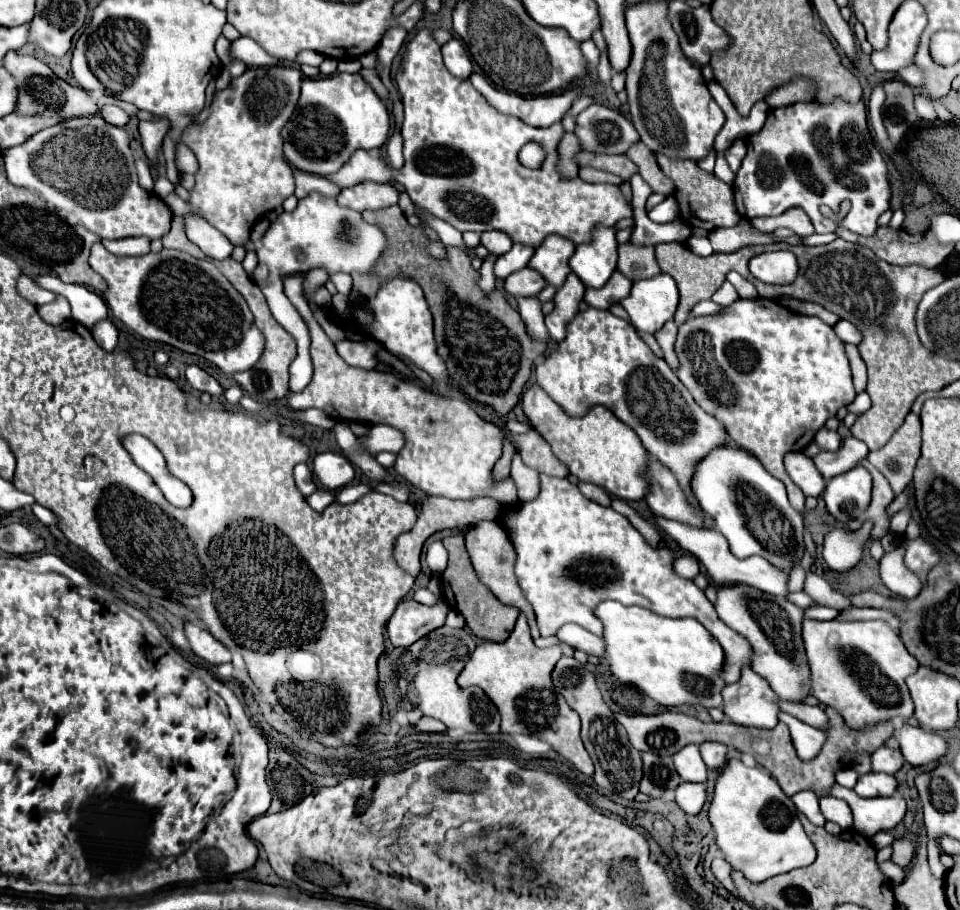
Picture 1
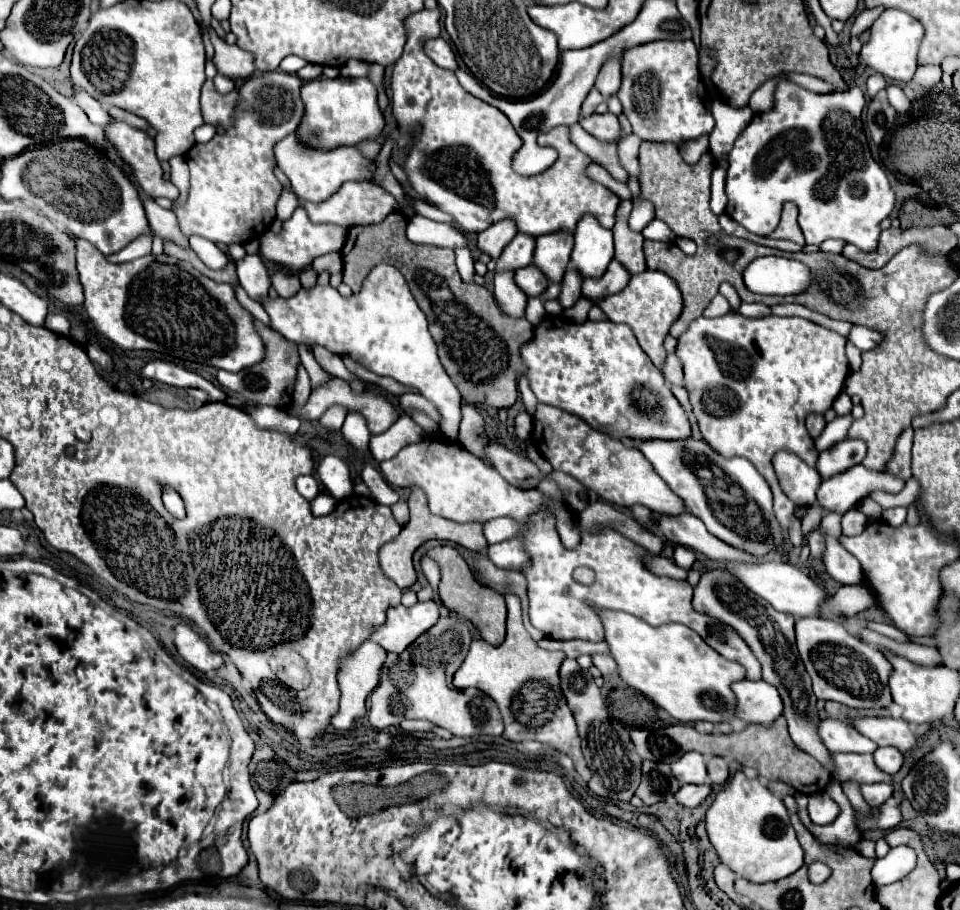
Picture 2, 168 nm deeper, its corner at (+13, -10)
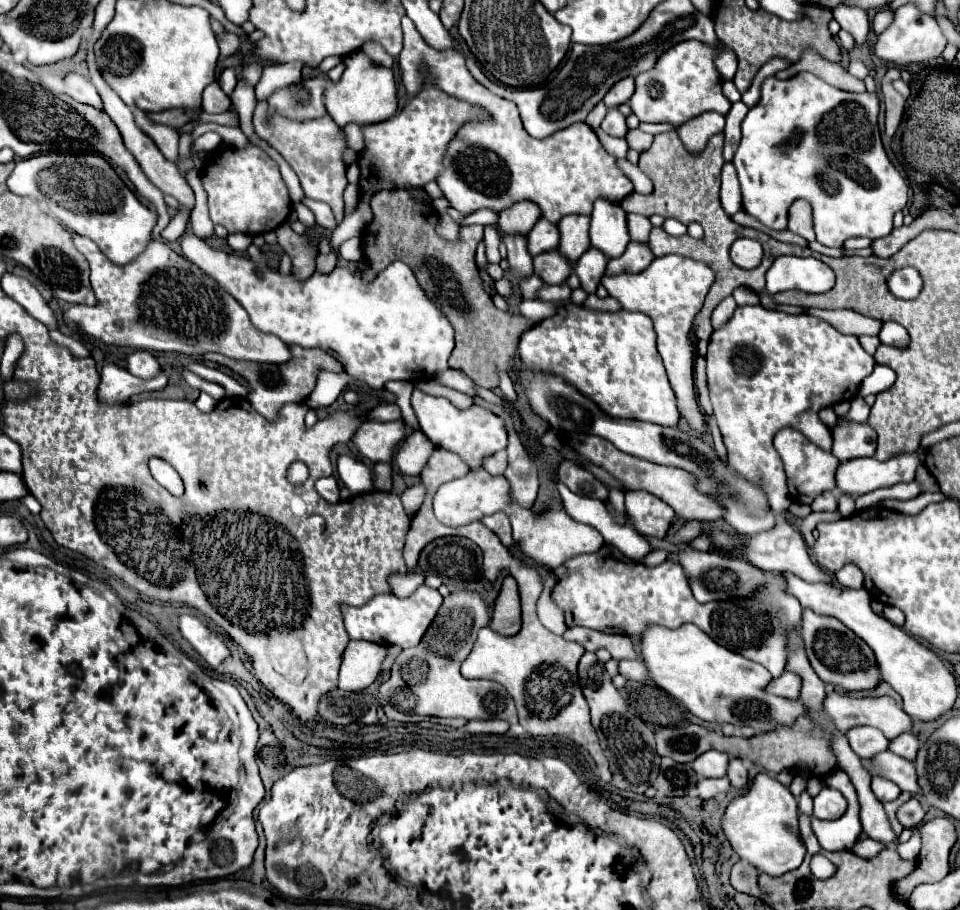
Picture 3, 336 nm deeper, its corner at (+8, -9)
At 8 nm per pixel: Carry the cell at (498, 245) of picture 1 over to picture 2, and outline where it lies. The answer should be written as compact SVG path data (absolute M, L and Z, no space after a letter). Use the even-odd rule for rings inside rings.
M513 219L509 221L497 221L495 225L487 227L485 231L479 233L477 245L481 251L489 253L493 259L497 259L501 255L501 251L505 249L505 245L517 235L517 225Z

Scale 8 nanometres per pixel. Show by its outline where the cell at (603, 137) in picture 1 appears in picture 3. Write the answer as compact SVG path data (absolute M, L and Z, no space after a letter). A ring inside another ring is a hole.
M610 108L606 118L602 120L602 130L610 136L626 136L626 132L628 132L626 118L616 108Z

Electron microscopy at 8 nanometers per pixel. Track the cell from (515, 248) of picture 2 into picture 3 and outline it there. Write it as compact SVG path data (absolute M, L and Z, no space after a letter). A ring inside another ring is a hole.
M540 218L536 226L526 234L526 242L528 242L526 248L532 256L538 256L542 252L554 250L558 246L558 240L560 240L560 234L556 224L550 224L548 220Z

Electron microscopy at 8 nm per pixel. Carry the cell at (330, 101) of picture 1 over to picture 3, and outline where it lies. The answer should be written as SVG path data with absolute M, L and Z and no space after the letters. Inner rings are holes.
M354 52L346 58L346 70L338 82L330 82L324 90L324 104L328 114L334 118L336 124L346 126L350 122L366 126L384 122L394 116L398 108L396 100L396 84L394 74L388 68L374 66L362 52Z

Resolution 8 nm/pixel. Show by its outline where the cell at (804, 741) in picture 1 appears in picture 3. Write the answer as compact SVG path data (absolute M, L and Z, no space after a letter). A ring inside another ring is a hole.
M884 750L876 756L870 758L872 766L874 766L874 776L880 776L880 778L886 778L886 780L892 780L894 784L898 784L904 792L912 792L912 794L918 794L920 788L918 788L918 782L916 782L916 768L914 768L914 762L910 760L902 760L900 756Z

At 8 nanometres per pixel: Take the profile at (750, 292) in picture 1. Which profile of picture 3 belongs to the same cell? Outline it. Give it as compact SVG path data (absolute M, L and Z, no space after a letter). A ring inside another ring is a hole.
M736 288L732 292L732 296L734 296L738 306L756 306L756 304L760 304L760 298L752 290L748 290L748 288Z

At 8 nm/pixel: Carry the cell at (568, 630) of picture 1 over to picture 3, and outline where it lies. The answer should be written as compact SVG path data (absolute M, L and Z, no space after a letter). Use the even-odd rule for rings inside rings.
M620 660L618 672L628 680L646 680L648 672L640 660Z

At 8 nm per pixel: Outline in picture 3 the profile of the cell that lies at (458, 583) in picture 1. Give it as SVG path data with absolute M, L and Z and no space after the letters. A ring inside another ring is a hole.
M512 576L504 578L500 596L494 602L490 628L502 636L514 636L520 630L520 596Z

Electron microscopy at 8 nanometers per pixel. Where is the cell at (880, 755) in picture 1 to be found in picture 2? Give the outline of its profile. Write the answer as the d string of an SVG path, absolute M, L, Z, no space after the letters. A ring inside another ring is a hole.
M879 747L873 753L873 757L875 757L875 763L885 773L891 773L891 775L895 775L903 765L903 753L899 749L893 749L893 747Z

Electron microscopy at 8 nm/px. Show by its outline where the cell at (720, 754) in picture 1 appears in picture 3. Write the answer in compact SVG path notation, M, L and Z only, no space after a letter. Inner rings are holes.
M730 758L730 762L728 762L728 780L730 780L730 784L734 786L734 788L744 788L744 784L748 782L748 770L746 770L746 766L744 766L744 762L740 760L740 758Z

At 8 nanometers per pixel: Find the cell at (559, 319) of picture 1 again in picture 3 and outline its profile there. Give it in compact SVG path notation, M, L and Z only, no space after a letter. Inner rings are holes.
M586 250L580 260L576 262L574 266L574 272L578 274L580 278L580 286L586 294L594 294L596 292L596 286L600 284L600 278L604 276L604 270L606 270L606 262L608 258L600 252L600 250Z

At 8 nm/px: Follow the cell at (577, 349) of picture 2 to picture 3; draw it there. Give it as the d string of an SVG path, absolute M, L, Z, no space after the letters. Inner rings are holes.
M544 284L538 296L564 296L558 302L558 310L554 316L542 320L522 334L518 356L528 370L538 374L552 374L566 380L566 384L574 386L588 400L592 398L598 408L612 418L634 418L662 426L678 426L680 412L676 408L676 396L668 384L660 354L656 350L656 334L652 330L652 320L640 312L594 312L584 306L576 306L568 300L570 288L566 284L548 286Z

